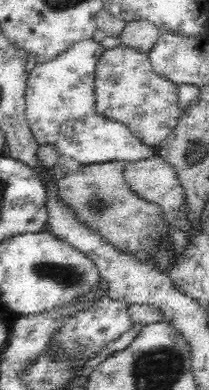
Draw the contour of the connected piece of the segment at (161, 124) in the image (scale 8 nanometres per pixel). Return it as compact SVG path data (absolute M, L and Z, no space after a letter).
M123 44L104 51L96 62L94 83L95 110L108 119L123 122L132 135L148 146L158 146L179 121L177 84L154 72L148 54Z

